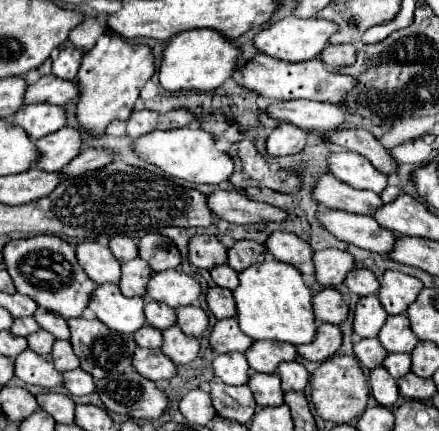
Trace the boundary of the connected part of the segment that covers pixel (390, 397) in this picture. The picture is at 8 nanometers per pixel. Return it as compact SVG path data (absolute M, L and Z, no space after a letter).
M375 367L369 373L369 383L371 383L371 395L373 399L383 405L383 407L393 407L399 393L397 393L397 383L393 383L393 377L387 373L385 367Z

